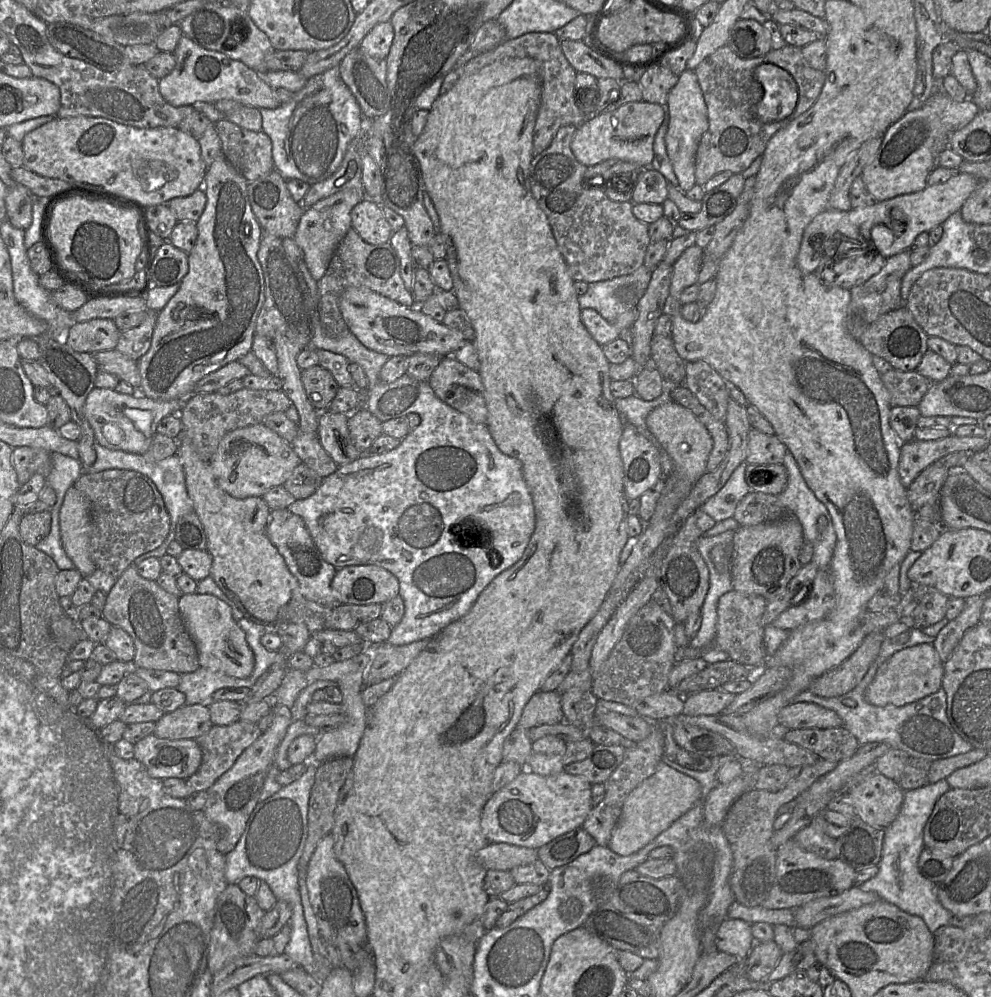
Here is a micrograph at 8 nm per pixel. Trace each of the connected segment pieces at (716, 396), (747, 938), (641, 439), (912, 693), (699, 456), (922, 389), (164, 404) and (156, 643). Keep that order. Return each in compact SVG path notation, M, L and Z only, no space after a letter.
M706 362L686 363L684 385L699 402L719 421L725 421L731 398L726 381Z
M726 918L717 930L717 951L745 959L756 942L751 926L752 924L741 919Z
M630 424L623 428L619 450L625 496L628 500L639 499L663 477L660 450Z
M919 644L893 654L878 668L865 691L865 699L875 706L904 706L937 692L942 686L944 663L933 644Z
M674 400L653 409L647 416L646 424L673 461L673 472L670 475L694 485L706 473L707 460L713 447L707 428L689 409Z
M891 369L881 375L881 380L889 393L892 407L918 406L931 384L934 383L916 370Z
M94 387L85 400L84 413L98 444L111 450L143 455L150 447L161 419L179 414L185 402L186 399L156 401L138 392L129 395Z
M136 565L129 566L106 595L102 617L131 636L135 646L132 667L178 674L191 673L200 667L197 647L180 616L179 598L162 589L156 581L141 577Z

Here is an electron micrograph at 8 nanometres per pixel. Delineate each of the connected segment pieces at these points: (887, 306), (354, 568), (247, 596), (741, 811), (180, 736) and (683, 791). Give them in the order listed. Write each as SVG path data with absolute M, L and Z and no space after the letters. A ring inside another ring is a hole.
M906 250L887 258L879 273L863 284L850 289L850 302L847 307L845 326L855 339L859 340L867 327L880 316L904 304L900 295L901 281L906 272L912 267L910 251Z
M350 565L337 570L331 589L337 604L384 604L399 594L399 581L376 565Z
M177 440L176 455L185 473L188 495L206 537L212 556L210 576L222 592L237 606L244 617L267 630L284 623L304 622L308 613L326 613L328 609L307 600L300 592L297 579L266 532L270 509L261 497L237 499L223 491L214 478L209 462L202 460L192 446Z
M818 759L811 765L791 768L791 779L778 791L751 789L731 805L720 825L733 853L733 866L729 879L734 902L748 907L760 906L770 893L776 877L776 850L771 843L773 822L778 809L796 799L820 776L832 771L837 762Z
M208 703L183 705L173 712L165 713L156 722L153 734L168 740L195 740L212 726Z
M660 761L656 772L628 795L608 847L620 856L637 852L691 809L701 794L701 785L697 780Z

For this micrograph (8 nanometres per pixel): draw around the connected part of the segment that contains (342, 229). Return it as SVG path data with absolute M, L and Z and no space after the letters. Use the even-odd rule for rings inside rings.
M346 189L323 198L305 209L293 238L302 250L302 260L314 280L318 281L325 274L339 243L352 228L352 208L365 198L365 191Z

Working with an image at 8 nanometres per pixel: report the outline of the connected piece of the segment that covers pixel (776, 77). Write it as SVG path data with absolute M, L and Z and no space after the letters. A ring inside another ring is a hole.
M763 64L755 69L754 78L763 89L762 97L753 108L756 118L764 123L787 118L795 109L799 95L798 86L793 77L787 71L775 65Z

